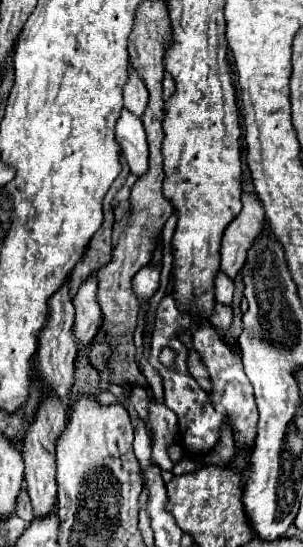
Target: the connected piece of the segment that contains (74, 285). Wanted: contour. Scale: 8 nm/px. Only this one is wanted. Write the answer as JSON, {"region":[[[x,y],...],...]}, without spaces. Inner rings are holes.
{"region":[[[121,156],[121,164],[123,164],[123,170],[121,174],[117,176],[117,180],[111,184],[105,200],[103,200],[103,224],[101,228],[97,230],[97,234],[91,238],[91,244],[85,252],[85,258],[77,264],[77,268],[73,270],[71,278],[69,278],[69,296],[73,298],[79,290],[79,286],[89,280],[89,276],[93,276],[99,268],[103,268],[105,264],[109,264],[111,260],[111,250],[113,250],[113,244],[111,244],[111,226],[113,226],[113,208],[111,208],[111,202],[113,202],[113,196],[117,194],[117,190],[123,186],[127,174],[129,174],[129,168]]]}

